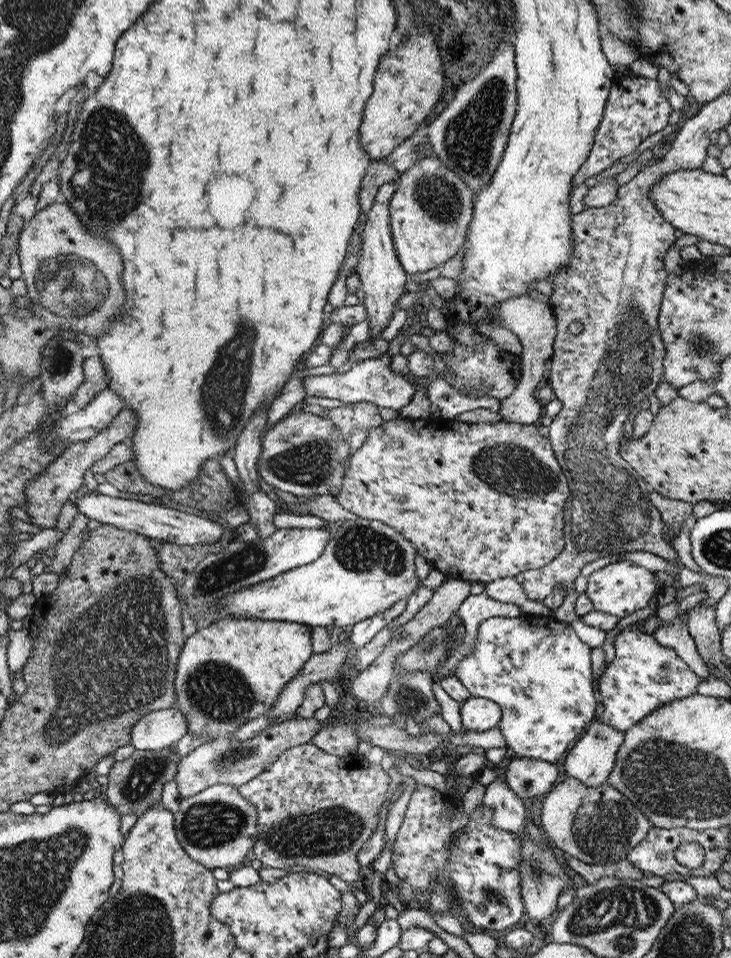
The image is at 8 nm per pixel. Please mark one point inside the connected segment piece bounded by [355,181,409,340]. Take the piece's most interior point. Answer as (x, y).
(383, 280)

